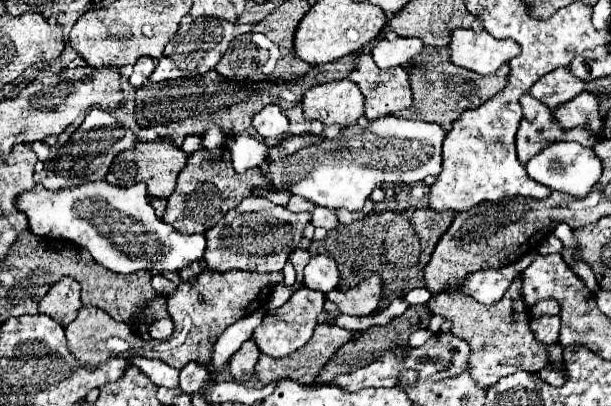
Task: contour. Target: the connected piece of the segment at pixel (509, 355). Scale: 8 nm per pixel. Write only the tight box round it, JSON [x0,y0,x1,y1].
[426,279,550,389]

